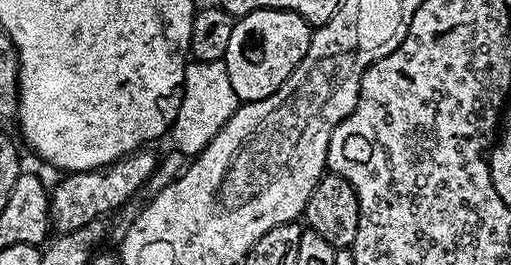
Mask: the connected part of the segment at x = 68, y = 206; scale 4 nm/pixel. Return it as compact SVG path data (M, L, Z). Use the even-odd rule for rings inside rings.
M141 149L131 155L102 167L98 171L74 171L63 176L64 179L50 191L50 223L57 227L60 235L69 235L72 231L97 222L100 215L116 211L148 178L156 171L156 155L152 149Z

